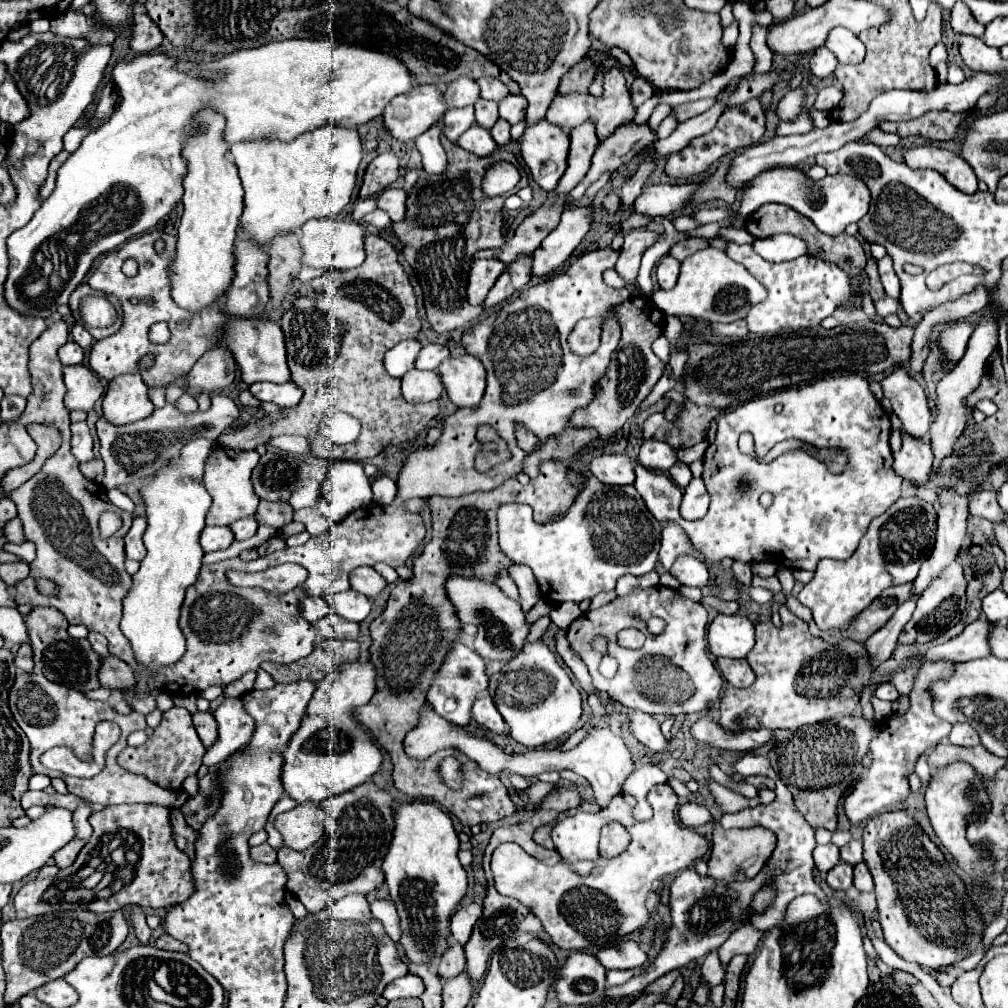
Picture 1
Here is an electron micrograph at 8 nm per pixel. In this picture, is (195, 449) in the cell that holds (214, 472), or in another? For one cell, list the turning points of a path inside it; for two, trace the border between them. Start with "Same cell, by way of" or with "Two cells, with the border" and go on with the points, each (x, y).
Two cells, with the border (205, 526), (205, 517), (212, 505), (212, 497), (203, 487), (201, 479), (205, 468), (205, 461), (218, 444)

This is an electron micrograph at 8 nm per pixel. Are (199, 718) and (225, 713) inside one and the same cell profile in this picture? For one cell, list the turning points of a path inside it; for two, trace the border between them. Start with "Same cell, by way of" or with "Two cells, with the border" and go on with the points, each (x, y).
Two cells, with the border (207, 749), (211, 748), (211, 745), (214, 745), (215, 741), (217, 741), (218, 739), (218, 723), (216, 722), (213, 713)

